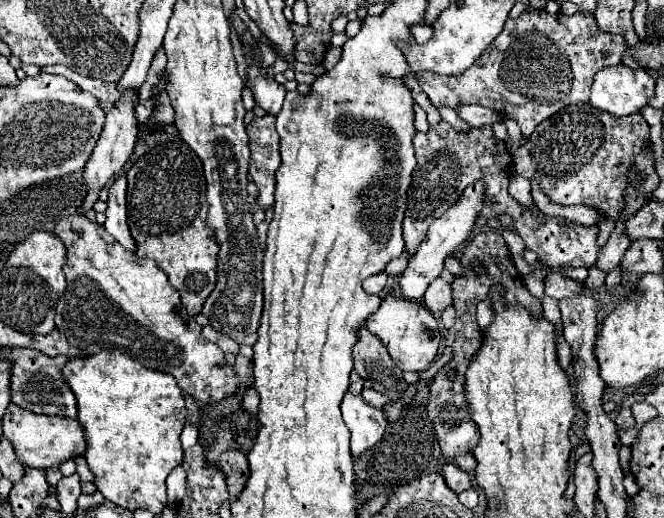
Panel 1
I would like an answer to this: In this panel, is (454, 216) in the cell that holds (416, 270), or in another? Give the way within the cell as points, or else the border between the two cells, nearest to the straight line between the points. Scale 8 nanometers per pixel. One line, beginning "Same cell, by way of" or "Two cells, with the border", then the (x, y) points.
Same cell, by way of (457, 234)

